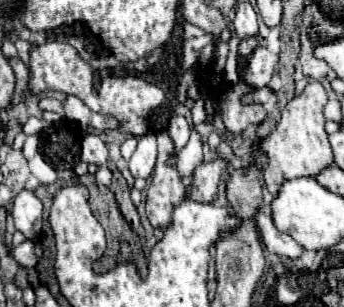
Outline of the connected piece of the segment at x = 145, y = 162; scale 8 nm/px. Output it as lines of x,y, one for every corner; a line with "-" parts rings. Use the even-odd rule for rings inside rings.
143,134
139,146
129,160
129,170
133,178
149,178
157,160
157,140
153,134

